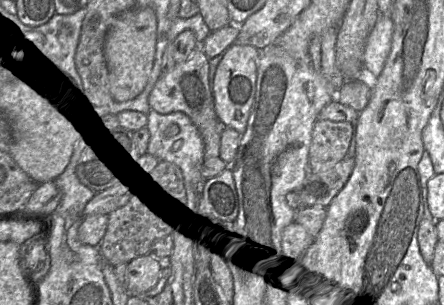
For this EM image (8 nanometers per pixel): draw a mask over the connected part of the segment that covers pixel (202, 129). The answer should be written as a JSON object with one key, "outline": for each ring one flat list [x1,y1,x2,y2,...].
{"outline":[[196,49,191,56,167,73,162,73,154,85,149,97,150,109,159,114,183,112,197,127,204,143,204,159,219,156,220,135,223,129,215,109,214,98,209,82,209,58,203,50]]}

